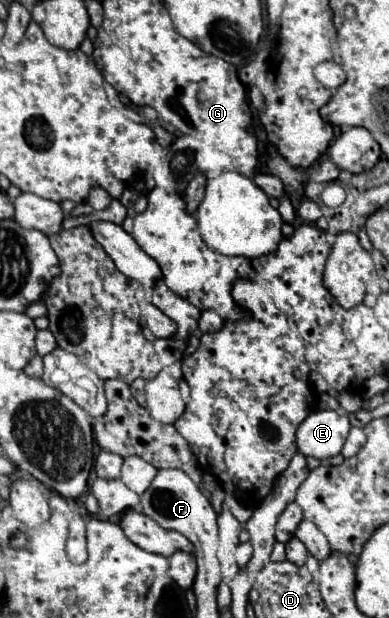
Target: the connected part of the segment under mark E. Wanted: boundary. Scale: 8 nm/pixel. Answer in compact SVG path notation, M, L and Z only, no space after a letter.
M316 410L296 430L298 450L318 460L340 454L346 436L350 432L350 420L336 410Z

